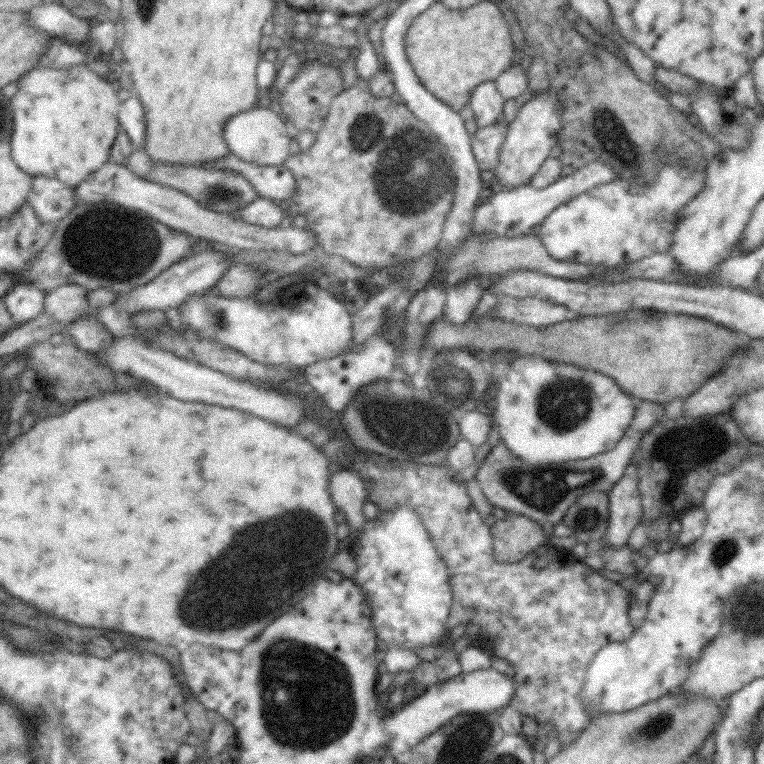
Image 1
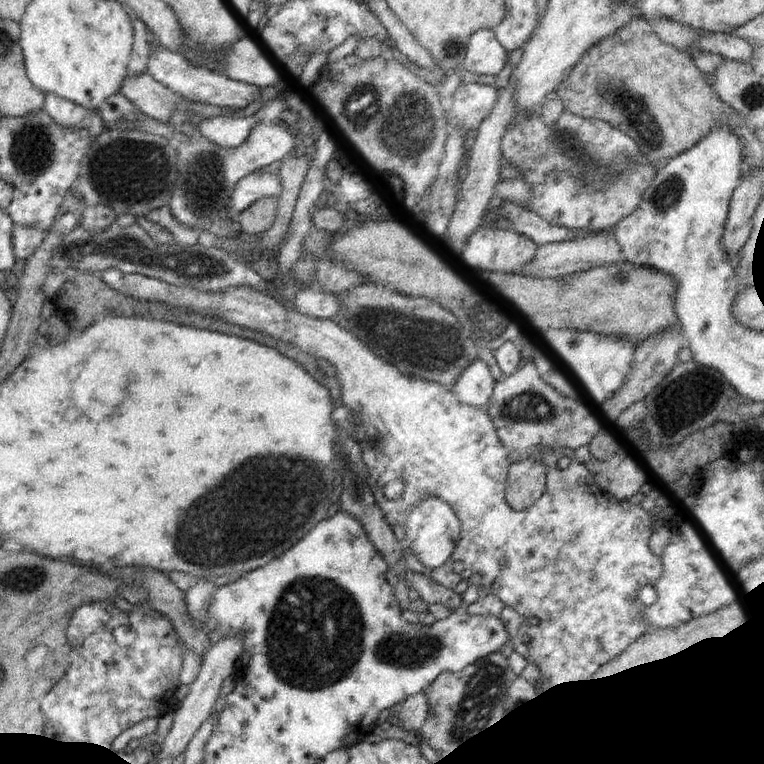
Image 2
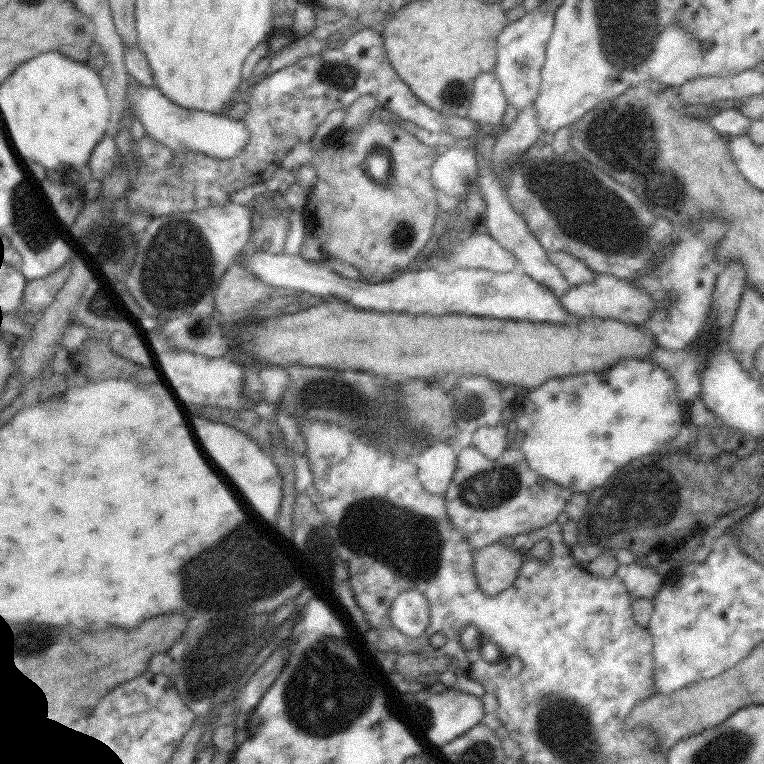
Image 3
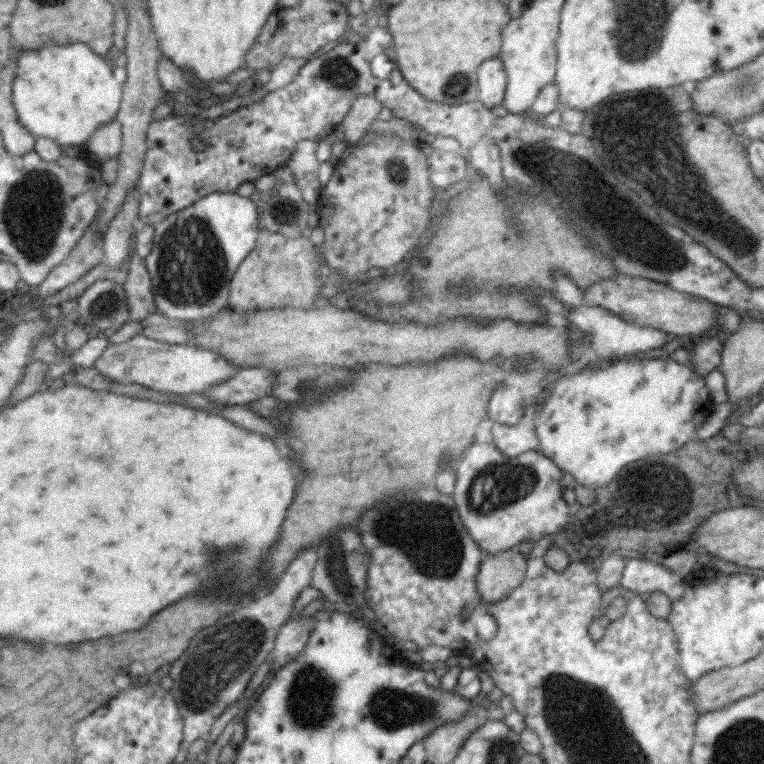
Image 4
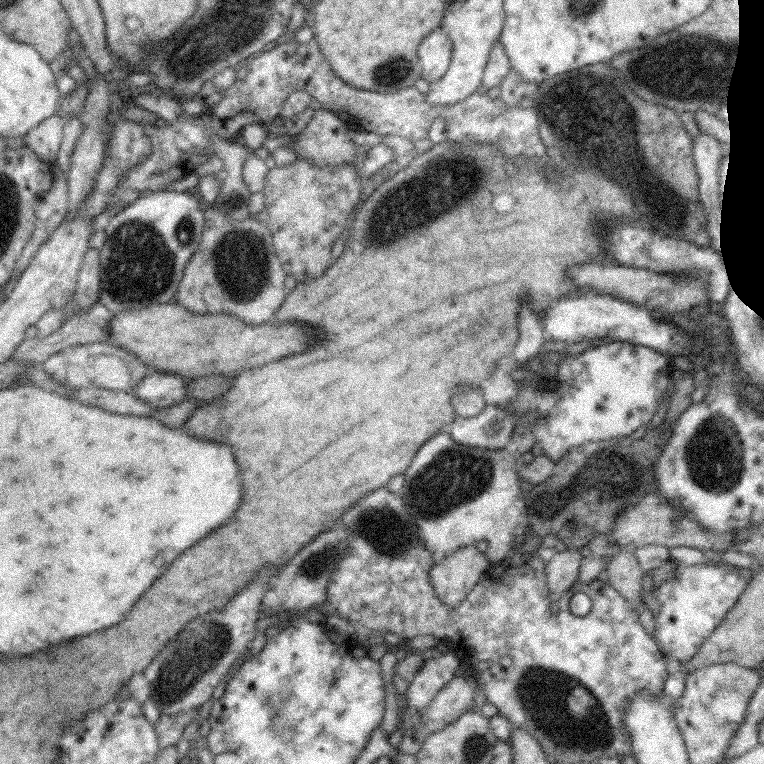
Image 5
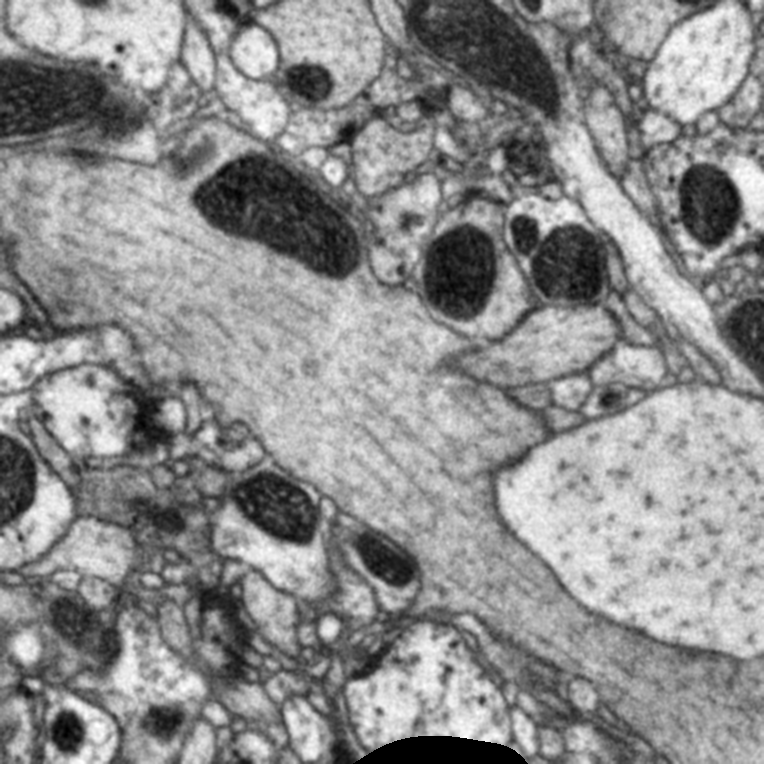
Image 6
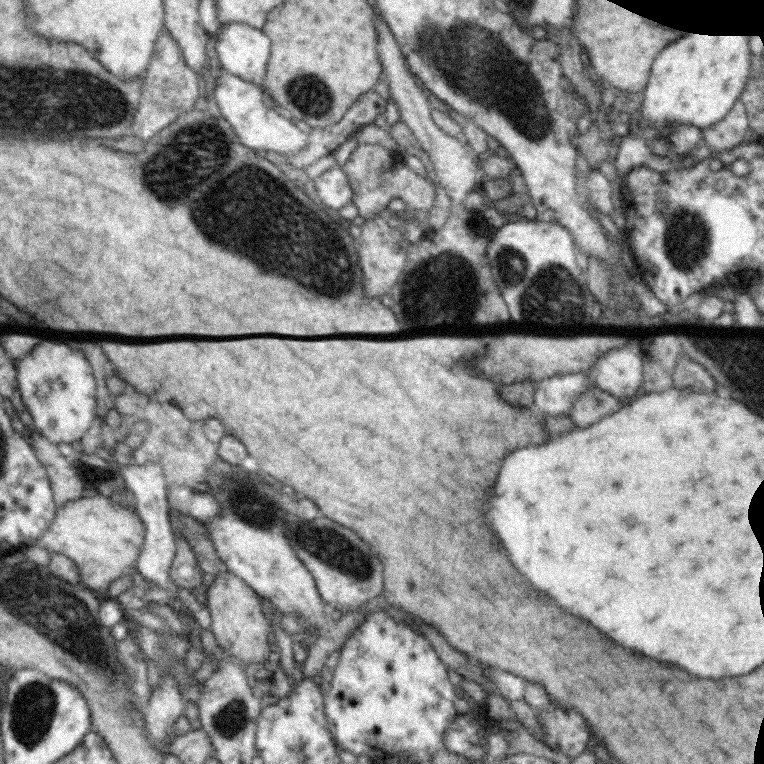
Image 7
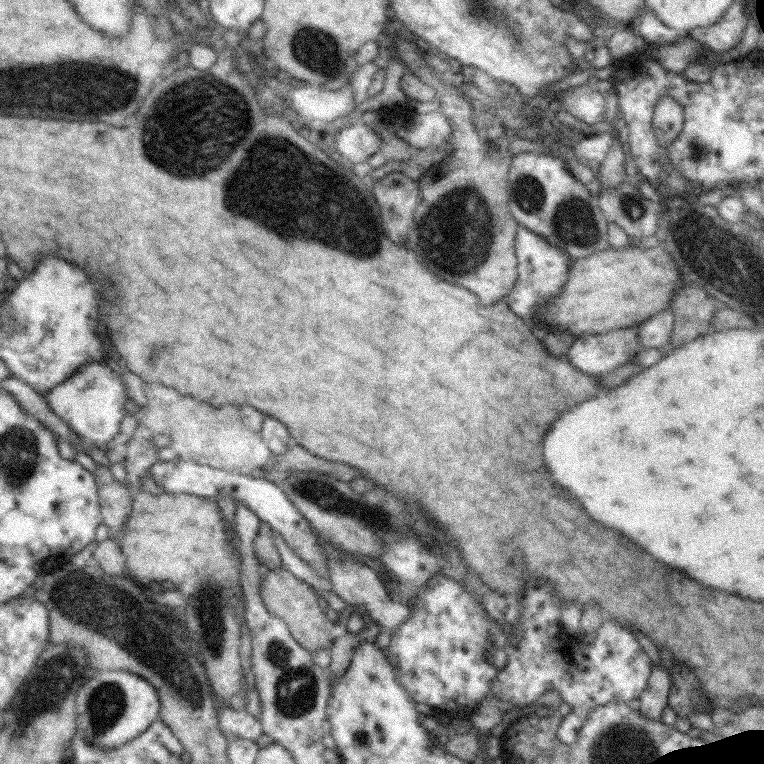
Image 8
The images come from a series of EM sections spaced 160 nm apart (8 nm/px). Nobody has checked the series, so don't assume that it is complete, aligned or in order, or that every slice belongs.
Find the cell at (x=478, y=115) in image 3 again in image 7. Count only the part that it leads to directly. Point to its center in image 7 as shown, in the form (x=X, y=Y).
(x=243, y=51)

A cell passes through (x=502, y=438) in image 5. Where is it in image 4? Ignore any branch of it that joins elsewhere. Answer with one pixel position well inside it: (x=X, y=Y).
(x=512, y=441)

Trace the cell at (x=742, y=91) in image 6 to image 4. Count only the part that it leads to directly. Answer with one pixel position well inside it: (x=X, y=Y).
(x=21, y=141)

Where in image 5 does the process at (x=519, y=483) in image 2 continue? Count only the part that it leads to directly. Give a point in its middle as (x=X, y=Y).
(x=454, y=579)

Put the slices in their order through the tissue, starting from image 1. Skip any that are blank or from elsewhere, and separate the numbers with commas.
1, 2, 3, 4, 5, 6, 7, 8

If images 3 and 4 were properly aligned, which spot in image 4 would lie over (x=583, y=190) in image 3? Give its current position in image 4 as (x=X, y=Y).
(x=586, y=188)

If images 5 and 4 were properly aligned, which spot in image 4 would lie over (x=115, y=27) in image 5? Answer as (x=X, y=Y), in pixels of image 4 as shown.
(x=180, y=27)

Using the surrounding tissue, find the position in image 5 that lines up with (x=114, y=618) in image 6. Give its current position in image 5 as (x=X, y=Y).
(x=609, y=597)

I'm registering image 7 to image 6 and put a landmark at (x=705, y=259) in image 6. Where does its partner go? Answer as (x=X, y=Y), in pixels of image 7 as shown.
(x=691, y=297)

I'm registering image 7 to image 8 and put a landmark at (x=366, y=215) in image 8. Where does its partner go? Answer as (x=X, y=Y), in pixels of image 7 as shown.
(x=346, y=267)

